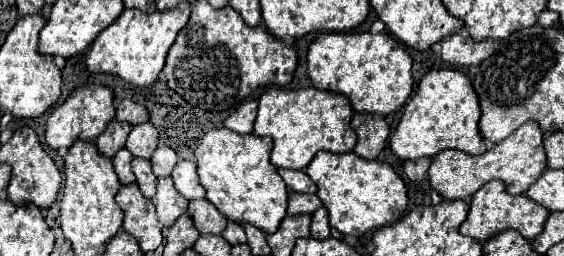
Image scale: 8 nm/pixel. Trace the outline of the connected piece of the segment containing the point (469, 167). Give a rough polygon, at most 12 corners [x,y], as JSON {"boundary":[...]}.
{"boundary":[[534,121],[478,157],[438,153],[428,169],[444,199],[472,195],[500,179],[526,193],[546,169]]}

